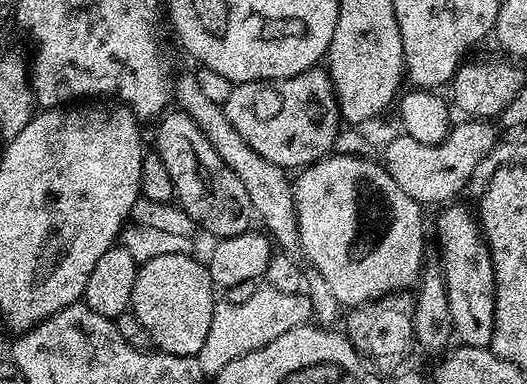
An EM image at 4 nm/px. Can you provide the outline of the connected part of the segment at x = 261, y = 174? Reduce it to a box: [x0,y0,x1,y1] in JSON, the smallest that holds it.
[174,74,300,253]

